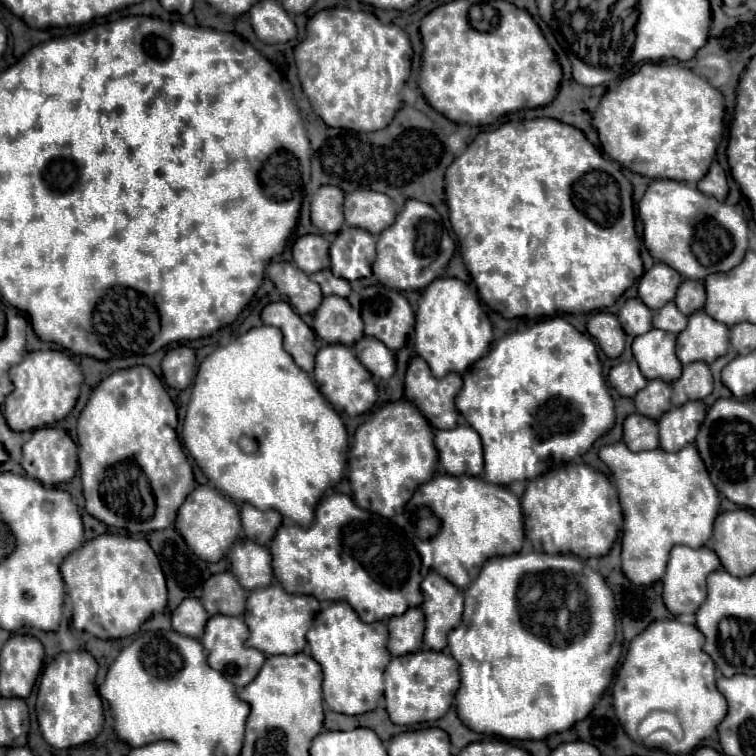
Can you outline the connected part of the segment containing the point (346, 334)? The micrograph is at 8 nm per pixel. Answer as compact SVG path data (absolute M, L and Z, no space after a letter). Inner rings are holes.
M325 296L319 310L315 312L315 332L329 344L343 342L345 346L353 346L363 336L363 320L361 314L341 296Z

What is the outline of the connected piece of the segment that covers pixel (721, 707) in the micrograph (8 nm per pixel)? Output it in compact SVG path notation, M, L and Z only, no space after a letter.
M655 620L631 640L627 658L617 672L613 686L613 708L633 740L639 736L641 720L651 712L671 712L681 720L685 730L679 750L671 752L689 754L701 740L709 738L727 716L727 702L715 686L715 662L703 652L703 642L705 638L695 624L683 624L677 620Z

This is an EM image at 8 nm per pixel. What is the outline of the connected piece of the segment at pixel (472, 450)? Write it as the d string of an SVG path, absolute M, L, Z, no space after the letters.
M457 426L453 430L437 430L435 432L435 446L439 450L439 464L449 474L483 474L483 444L479 434L469 426Z

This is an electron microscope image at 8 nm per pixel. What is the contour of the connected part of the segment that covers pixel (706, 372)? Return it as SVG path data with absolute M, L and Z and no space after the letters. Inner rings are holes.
M693 362L691 366L683 368L679 380L673 382L673 398L675 406L681 406L689 400L703 400L713 390L711 370L705 362Z

